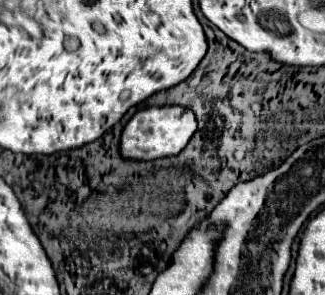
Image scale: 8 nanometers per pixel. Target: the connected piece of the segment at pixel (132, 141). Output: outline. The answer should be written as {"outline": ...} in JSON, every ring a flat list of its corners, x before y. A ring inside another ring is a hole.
{"outline":[[163,105,163,107,147,107,137,111,121,133,121,155,127,159,151,161,159,157,171,157,185,149,193,133,197,131,197,117,191,109,181,105]]}

